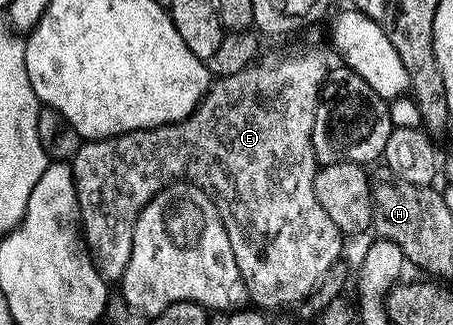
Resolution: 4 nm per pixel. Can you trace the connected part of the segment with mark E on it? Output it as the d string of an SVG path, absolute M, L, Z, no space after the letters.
M298 51L295 55L282 55L279 59L272 60L271 63L262 62L255 62L240 73L211 82L209 91L198 102L193 113L186 119L181 119L179 123L165 123L159 127L149 127L139 131L129 131L123 135L114 135L111 139L91 139L83 142L82 148L77 151L72 160L76 197L78 198L78 217L80 230L86 240L90 258L94 260L94 266L98 268L103 279L107 281L121 280L124 269L128 265L128 257L132 253L132 233L139 212L142 211L144 205L148 205L148 201L152 201L156 192L163 191L167 183L175 181L194 183L197 187L208 189L209 197L224 221L228 241L232 241L232 253L236 257L236 265L240 269L240 277L246 286L249 302L259 308L290 307L293 303L294 306L301 304L302 300L309 297L314 292L315 287L322 282L328 269L332 269L332 265L343 258L343 232L338 230L336 221L332 221L332 217L328 217L328 213L324 213L320 201L316 201L316 189L314 188L316 160L310 138L316 121L316 109L322 94L322 84L328 78L326 55L322 51Z

